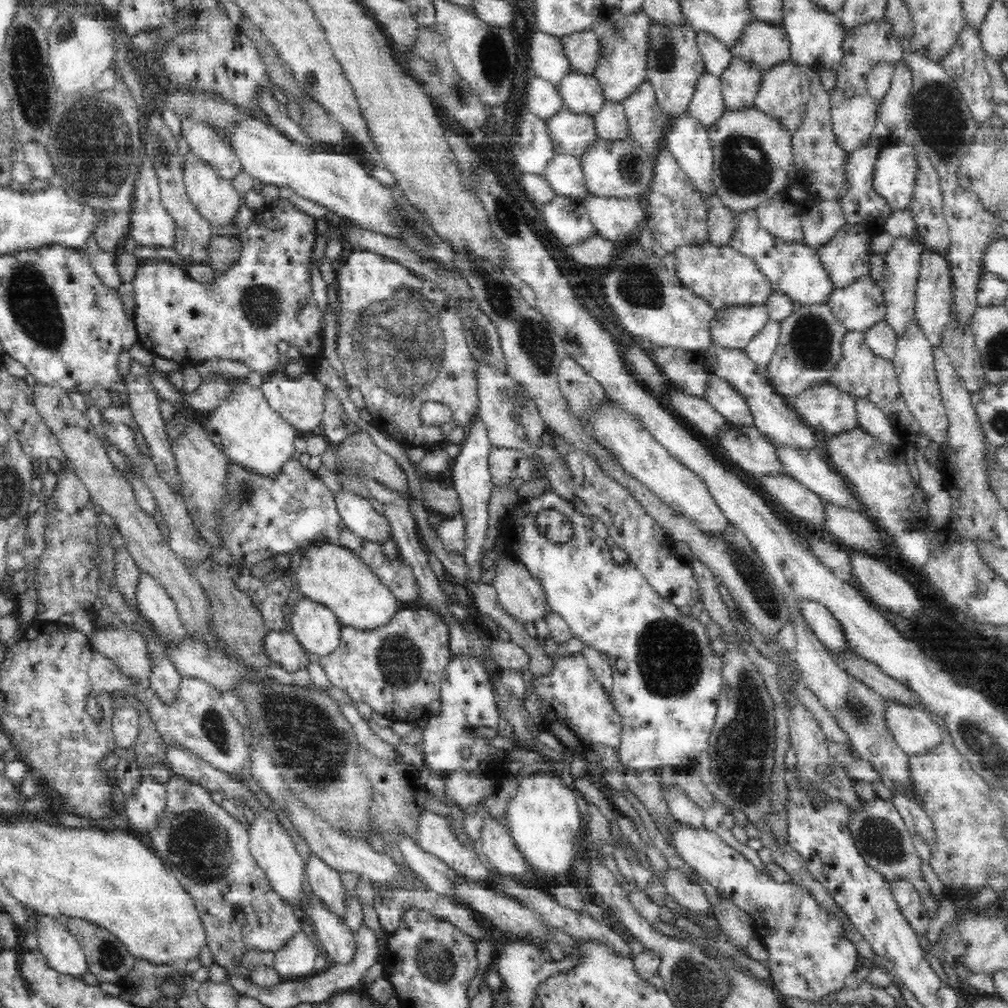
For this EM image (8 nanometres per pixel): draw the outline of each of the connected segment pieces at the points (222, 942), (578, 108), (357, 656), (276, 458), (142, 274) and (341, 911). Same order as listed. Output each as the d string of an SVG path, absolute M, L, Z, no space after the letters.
M172 774L166 787L168 800L160 826L154 832L154 846L163 860L164 866L181 882L193 898L194 904L206 925L211 964L221 971L221 982L234 987L240 978L247 978L246 956L250 952L272 951L283 946L284 942L300 929L299 915L274 894L269 882L259 868L249 849L249 828L240 821L228 816L221 806L210 803L210 795L192 786L183 776Z
M570 70L555 82L561 104L576 114L591 115L604 101L598 83L590 74Z
M417 605L415 609L401 609L391 624L376 630L356 630L339 624L337 643L330 652L317 656L317 663L324 671L330 687L342 690L353 704L368 704L372 711L385 715L394 722L415 724L428 713L430 703L441 696L443 671L451 663L447 632L435 614Z
M240 384L240 390L230 400L226 400L220 408L210 411L210 416L202 429L206 438L219 452L228 457L231 464L241 468L244 473L264 479L278 479L283 474L282 468L294 456L294 442L299 436L298 431L293 426L290 426L266 404L255 386L246 384Z
M280 198L276 202L266 204L262 212L256 212L256 214L266 214L264 222L250 222L244 230L239 232L239 238L242 243L242 251L239 262L230 267L223 275L218 272L215 274L215 283L213 285L204 285L194 281L188 277L188 274L182 272L178 265L174 265L166 258L146 258L142 260L136 266L134 270L134 279L131 282L135 292L135 316L131 319L135 324L135 332L137 334L137 343L140 344L144 350L151 352L152 355L162 356L166 360L172 360L177 362L180 366L188 366L195 363L199 363L204 359L209 358L231 358L239 360L249 371L260 372L265 376L266 373L276 368L278 363L278 342L286 342L289 348L296 348L299 359L303 363L304 375L316 376L322 368L322 362L326 358L324 354L324 323L325 312L322 310L322 305L312 289L312 283L309 279L306 256L313 251L314 242L316 242L318 226L316 225L316 219L310 218L306 214L298 210L292 203Z
M311 855L305 863L304 871L314 895L318 897L323 907L339 920L346 920L345 890L339 879L339 872Z

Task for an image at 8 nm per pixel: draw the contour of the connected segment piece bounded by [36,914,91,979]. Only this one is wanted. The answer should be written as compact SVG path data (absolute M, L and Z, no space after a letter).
M44 915L36 924L38 943L48 963L59 973L83 979L88 972L86 953L61 923Z

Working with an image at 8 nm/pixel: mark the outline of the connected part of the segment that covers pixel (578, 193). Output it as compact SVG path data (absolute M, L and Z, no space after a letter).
M552 150L544 163L542 172L538 172L538 177L548 184L554 195L571 196L577 201L588 196L577 157L574 155Z

